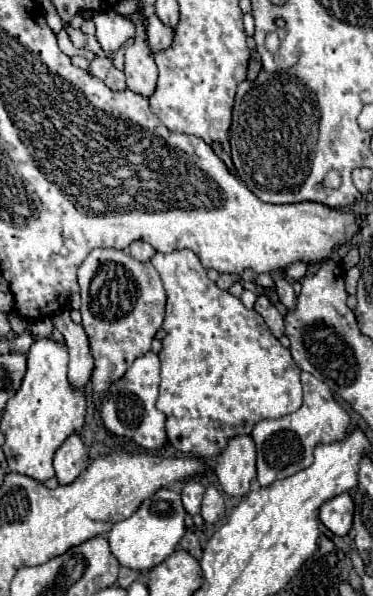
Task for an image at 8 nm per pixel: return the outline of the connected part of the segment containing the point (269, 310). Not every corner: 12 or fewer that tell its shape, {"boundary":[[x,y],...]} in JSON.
{"boundary":[[259,296],[255,310],[271,332],[283,336],[283,316],[267,296]]}

